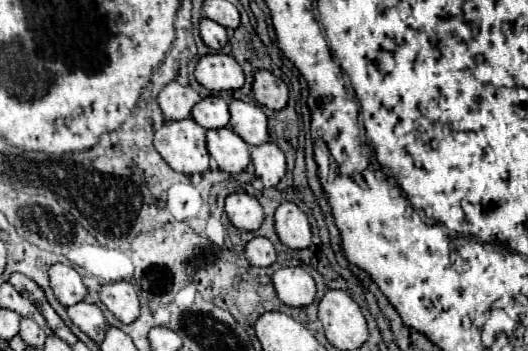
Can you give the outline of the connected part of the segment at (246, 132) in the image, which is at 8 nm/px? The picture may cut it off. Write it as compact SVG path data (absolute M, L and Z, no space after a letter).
M233 100L229 104L229 114L231 114L231 128L251 146L265 144L269 142L269 132L267 132L267 116L263 110L255 104L245 104L241 100Z

